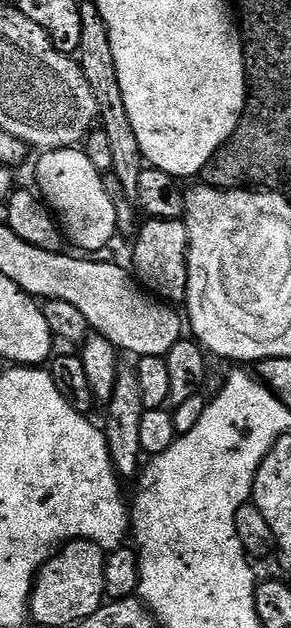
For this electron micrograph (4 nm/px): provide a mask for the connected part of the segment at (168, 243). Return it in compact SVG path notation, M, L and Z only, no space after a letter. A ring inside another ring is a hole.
M147 219L133 237L134 268L133 275L142 288L151 296L178 306L185 301L188 286L188 232L185 219L151 220Z

